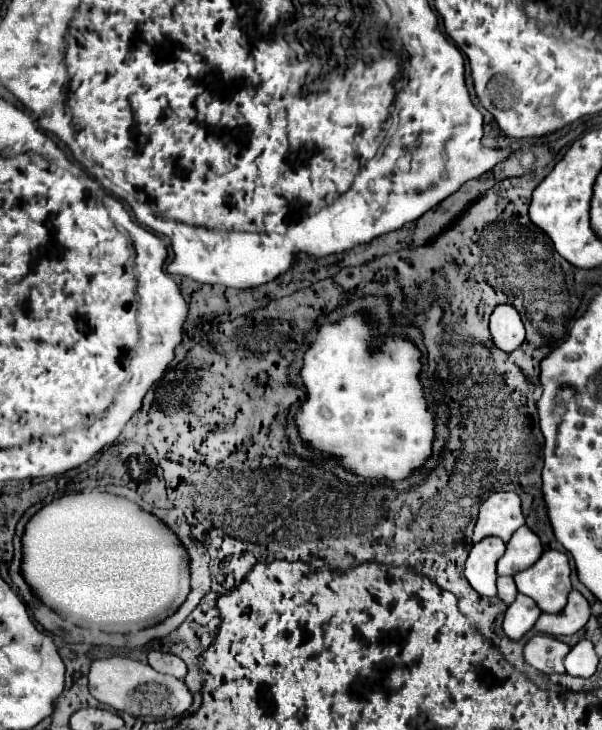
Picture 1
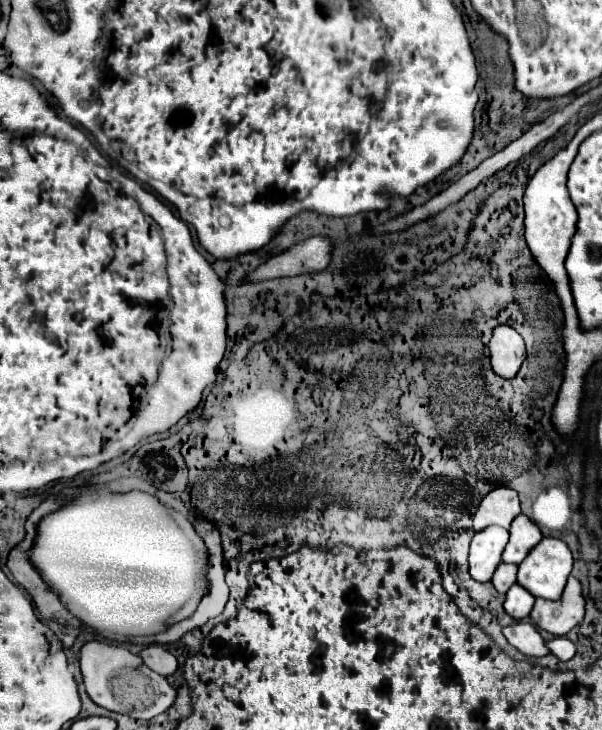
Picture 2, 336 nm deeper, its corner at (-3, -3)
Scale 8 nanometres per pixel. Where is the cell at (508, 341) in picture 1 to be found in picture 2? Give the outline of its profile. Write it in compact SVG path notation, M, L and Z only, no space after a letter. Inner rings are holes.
M497 326L493 330L493 338L489 340L491 352L491 368L501 378L515 378L523 360L525 360L525 344L523 338L511 326Z

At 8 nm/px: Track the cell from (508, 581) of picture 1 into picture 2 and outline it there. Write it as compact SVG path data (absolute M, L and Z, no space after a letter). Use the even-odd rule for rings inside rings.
M501 562L501 564L497 566L491 582L493 582L493 586L497 588L497 592L505 594L507 588L511 588L511 584L517 582L517 566L515 566L515 564L505 564L505 562Z

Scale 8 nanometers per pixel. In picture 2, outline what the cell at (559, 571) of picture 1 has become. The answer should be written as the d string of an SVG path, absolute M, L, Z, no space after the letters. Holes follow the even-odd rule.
M543 538L519 564L517 582L533 596L559 600L573 568L571 550L563 540Z

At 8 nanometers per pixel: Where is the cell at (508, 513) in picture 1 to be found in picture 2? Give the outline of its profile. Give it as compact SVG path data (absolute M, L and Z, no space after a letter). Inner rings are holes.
M499 486L499 488L493 488L479 502L479 508L473 518L473 528L479 532L479 530L495 524L495 526L509 530L509 526L517 514L521 514L517 492L507 486Z

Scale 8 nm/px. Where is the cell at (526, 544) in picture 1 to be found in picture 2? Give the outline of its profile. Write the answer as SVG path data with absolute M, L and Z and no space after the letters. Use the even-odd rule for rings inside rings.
M519 514L513 524L511 524L511 538L503 550L503 562L511 562L511 564L521 564L521 560L529 554L529 550L539 544L541 530L525 516Z

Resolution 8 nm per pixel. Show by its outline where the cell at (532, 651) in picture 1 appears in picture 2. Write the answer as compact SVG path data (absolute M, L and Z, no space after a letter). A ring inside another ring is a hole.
M513 622L503 628L503 634L511 646L527 656L547 656L547 646L537 628L531 622Z

